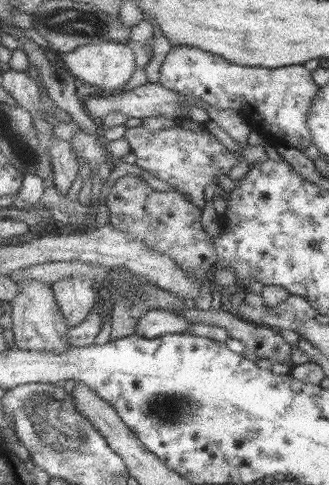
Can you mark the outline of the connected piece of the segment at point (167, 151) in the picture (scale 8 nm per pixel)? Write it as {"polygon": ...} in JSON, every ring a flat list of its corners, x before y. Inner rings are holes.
{"polygon":[[138,123,124,133,124,138,130,143,131,151,137,156,139,167,168,182,183,195,187,194,190,202,201,209,205,206,207,184,211,181,217,182,219,174,227,174,240,161,240,157,230,152,227,146,223,146,207,130,193,132,193,130,173,126,159,132,151,132,142,123]]}

